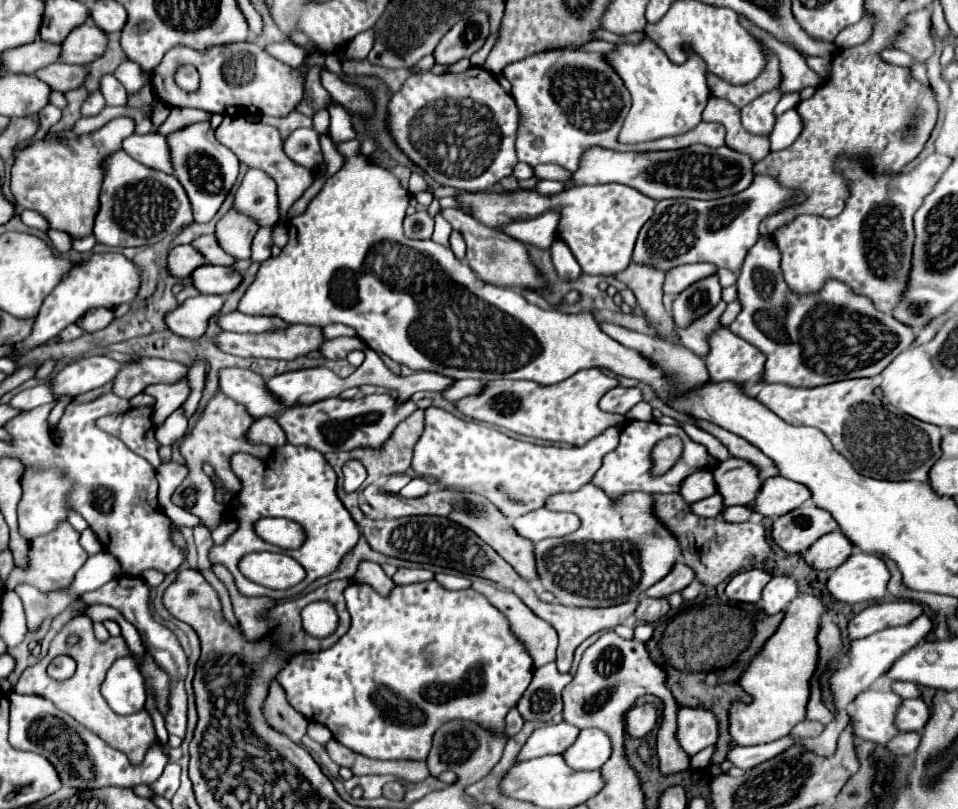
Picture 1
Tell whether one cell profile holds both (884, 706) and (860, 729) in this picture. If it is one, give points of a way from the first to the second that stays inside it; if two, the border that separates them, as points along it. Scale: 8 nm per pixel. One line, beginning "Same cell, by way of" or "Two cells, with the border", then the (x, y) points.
Same cell, by way of (870, 710)

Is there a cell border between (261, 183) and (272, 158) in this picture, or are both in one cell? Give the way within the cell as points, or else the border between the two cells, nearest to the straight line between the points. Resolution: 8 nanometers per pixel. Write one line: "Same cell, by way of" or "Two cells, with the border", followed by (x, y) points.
Two cells, with the border (249, 168), (261, 169), (262, 171), (265, 171), (267, 174), (270, 174), (270, 177), (274, 178), (274, 181), (277, 185), (279, 222)

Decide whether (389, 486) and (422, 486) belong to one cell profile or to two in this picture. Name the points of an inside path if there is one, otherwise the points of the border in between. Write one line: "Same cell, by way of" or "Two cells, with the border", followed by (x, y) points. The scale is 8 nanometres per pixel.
Two cells, with the border (400, 494), (400, 491), (413, 479), (413, 476)

